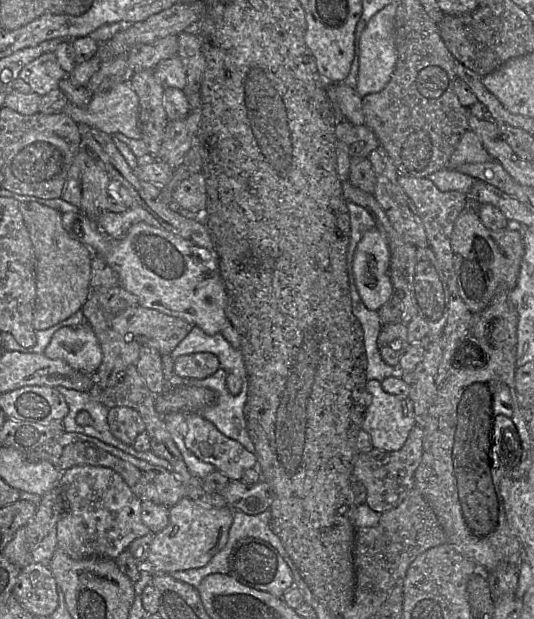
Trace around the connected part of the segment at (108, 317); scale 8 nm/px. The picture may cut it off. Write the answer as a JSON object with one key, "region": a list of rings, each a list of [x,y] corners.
{"region":[[[94,298],[87,299],[82,308],[84,321],[89,324],[98,338],[102,361],[93,373],[94,386],[104,390],[124,380],[130,367],[137,367],[141,348],[156,350],[161,356],[170,356],[174,349],[191,332],[193,325],[141,306],[131,306],[116,314],[109,314],[97,306]]]}

